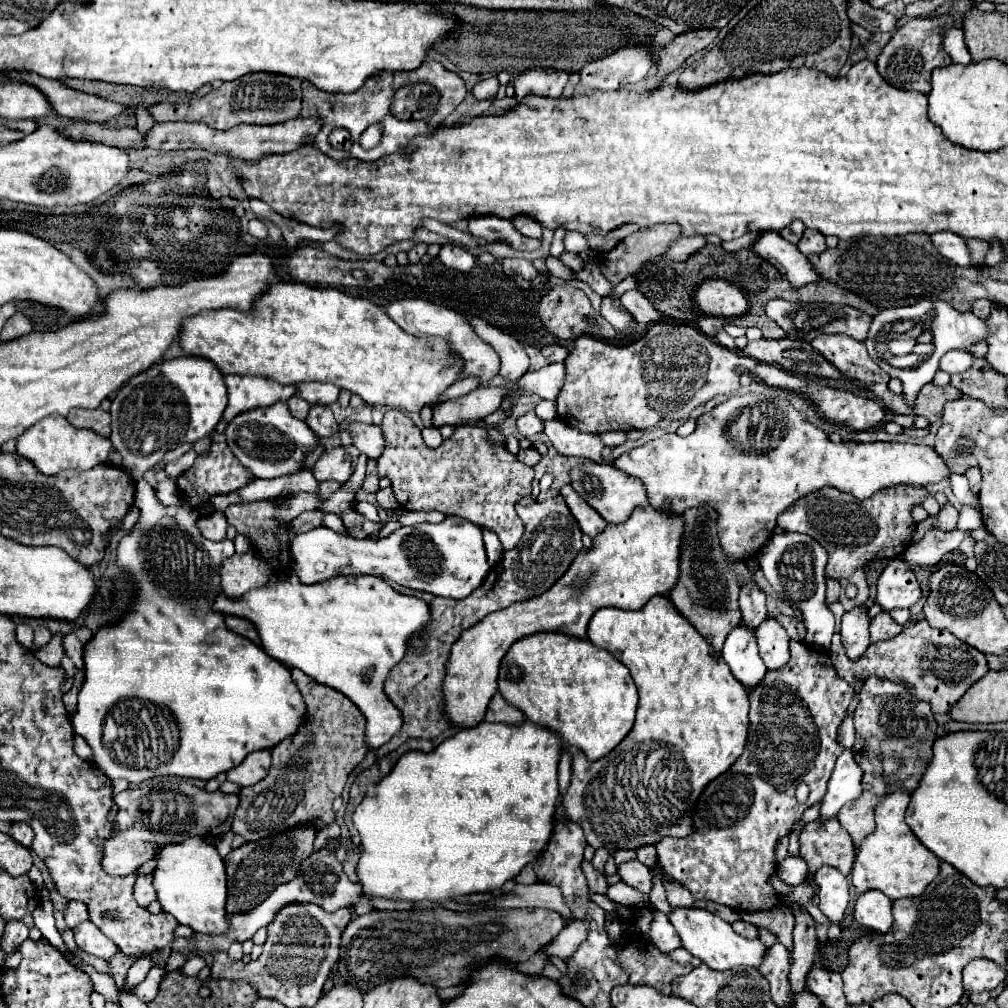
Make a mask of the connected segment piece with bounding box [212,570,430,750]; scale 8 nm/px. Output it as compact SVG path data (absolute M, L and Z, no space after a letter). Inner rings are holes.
M290 570L272 576L266 586L242 594L240 600L218 592L212 610L252 620L266 654L344 692L366 716L368 748L380 748L400 730L400 712L384 696L384 680L404 658L410 636L426 626L430 608L424 600L396 592L378 576L332 576L316 584L300 584Z

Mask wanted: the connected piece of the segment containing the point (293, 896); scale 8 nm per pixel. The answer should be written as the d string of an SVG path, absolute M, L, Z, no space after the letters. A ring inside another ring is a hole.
M324 848L320 852L314 852L312 856L308 856L308 860L304 860L298 868L298 874L294 876L292 882L286 882L286 884L280 884L262 904L258 904L256 908L252 908L250 912L242 912L242 914L232 914L230 920L232 920L232 928L224 934L224 936L192 936L192 938L176 938L174 940L174 950L180 950L180 952L186 952L186 954L192 954L188 944L190 942L196 942L196 946L204 952L204 954L210 954L214 948L222 948L222 950L228 950L230 944L234 942L244 942L248 938L252 938L256 934L258 928L264 928L268 926L274 916L288 904L316 904L320 908L324 908L326 912L336 912L338 908L350 908L354 906L360 898L364 896L364 890L358 882L350 882L348 876L344 874L342 870L342 864L336 860L334 854L330 852L324 852Z

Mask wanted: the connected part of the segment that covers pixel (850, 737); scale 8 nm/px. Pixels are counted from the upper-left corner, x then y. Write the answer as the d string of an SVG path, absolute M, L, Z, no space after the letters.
M846 716L844 722L840 724L838 742L840 742L842 748L852 748L854 746L854 722L852 722L852 716Z

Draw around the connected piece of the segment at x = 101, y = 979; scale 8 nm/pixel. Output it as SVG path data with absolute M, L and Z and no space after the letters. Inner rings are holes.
M80 966L82 972L86 972L92 980L92 988L94 992L100 992L106 996L106 1000L112 1000L112 1002L118 1002L118 996L120 996L120 990L116 988L114 980L108 976L108 974L102 974L102 972L96 972L92 966Z

